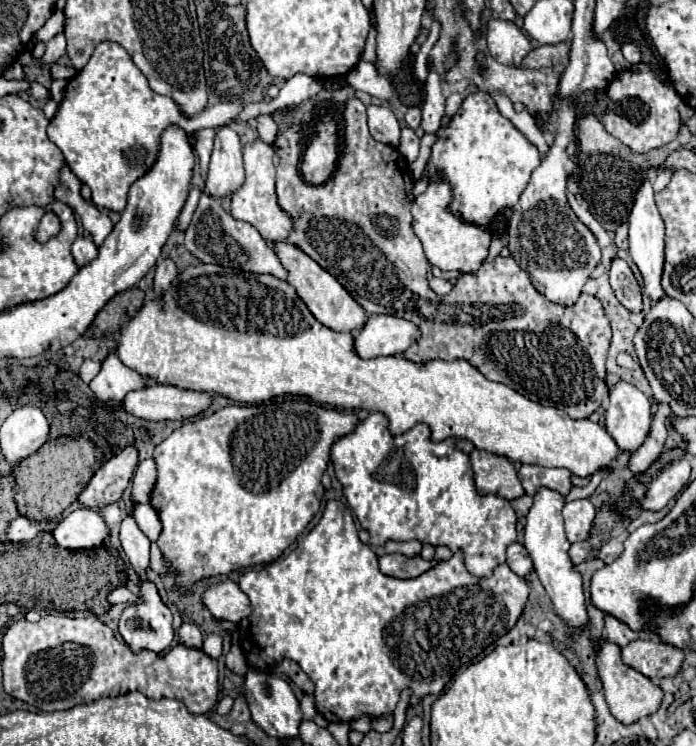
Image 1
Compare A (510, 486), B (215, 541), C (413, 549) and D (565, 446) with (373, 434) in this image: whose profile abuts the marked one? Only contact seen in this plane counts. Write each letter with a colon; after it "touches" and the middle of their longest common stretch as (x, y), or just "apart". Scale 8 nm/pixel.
A: touches (475, 484)
B: touches (341, 438)
C: touches (402, 541)
D: touches (411, 427)

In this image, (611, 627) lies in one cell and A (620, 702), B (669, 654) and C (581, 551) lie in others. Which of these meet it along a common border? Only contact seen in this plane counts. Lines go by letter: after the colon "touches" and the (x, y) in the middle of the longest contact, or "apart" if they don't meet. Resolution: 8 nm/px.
A: touches (612, 642)
B: touches (631, 640)
C: apart

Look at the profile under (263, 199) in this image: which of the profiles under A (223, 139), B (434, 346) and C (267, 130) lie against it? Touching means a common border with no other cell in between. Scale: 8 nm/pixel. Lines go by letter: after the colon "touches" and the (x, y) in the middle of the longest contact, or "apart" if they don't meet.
A: touches (244, 171)
B: touches (276, 194)
C: touches (265, 142)

